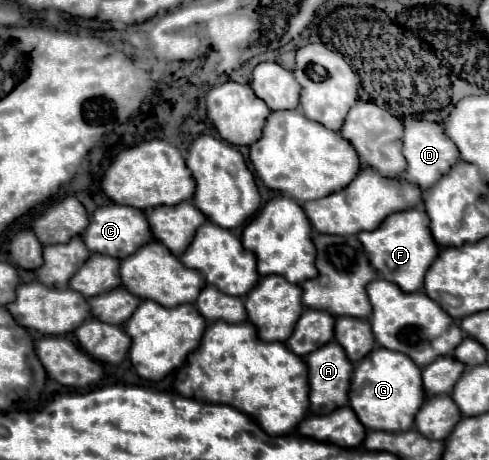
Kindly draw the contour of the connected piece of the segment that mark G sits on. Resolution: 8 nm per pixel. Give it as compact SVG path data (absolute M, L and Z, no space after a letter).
M372 349L354 367L348 405L354 409L358 421L372 431L408 431L414 427L414 415L424 403L420 367L402 353L390 349Z

